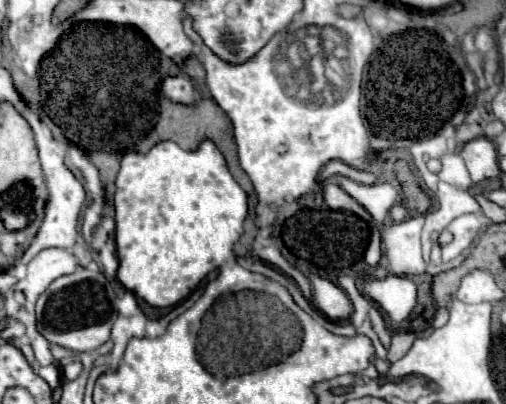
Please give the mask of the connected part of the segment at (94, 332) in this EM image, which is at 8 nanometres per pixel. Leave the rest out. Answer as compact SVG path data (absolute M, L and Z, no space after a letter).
M80 266L76 272L54 280L38 298L36 304L38 330L48 342L60 344L76 352L92 352L110 340L112 326L118 318L114 300L116 294L106 276L98 268Z

